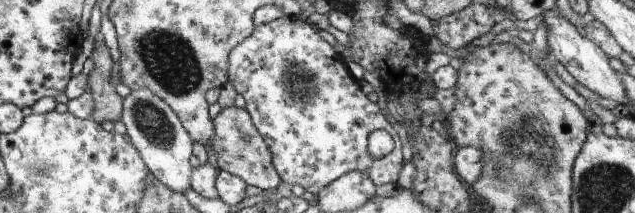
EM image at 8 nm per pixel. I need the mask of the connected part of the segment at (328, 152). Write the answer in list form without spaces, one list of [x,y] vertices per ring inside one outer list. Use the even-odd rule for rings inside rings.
[[[284,16],[255,26],[251,35],[229,55],[229,81],[245,99],[246,111],[271,151],[273,166],[283,182],[301,185],[306,191],[317,194],[331,181],[356,170],[367,171],[375,186],[397,183],[404,160],[395,127],[378,105],[361,91],[359,81],[351,76],[343,57],[306,19]],[[376,130],[387,131],[394,142],[394,152],[382,159],[371,157],[368,151],[368,139]]]

